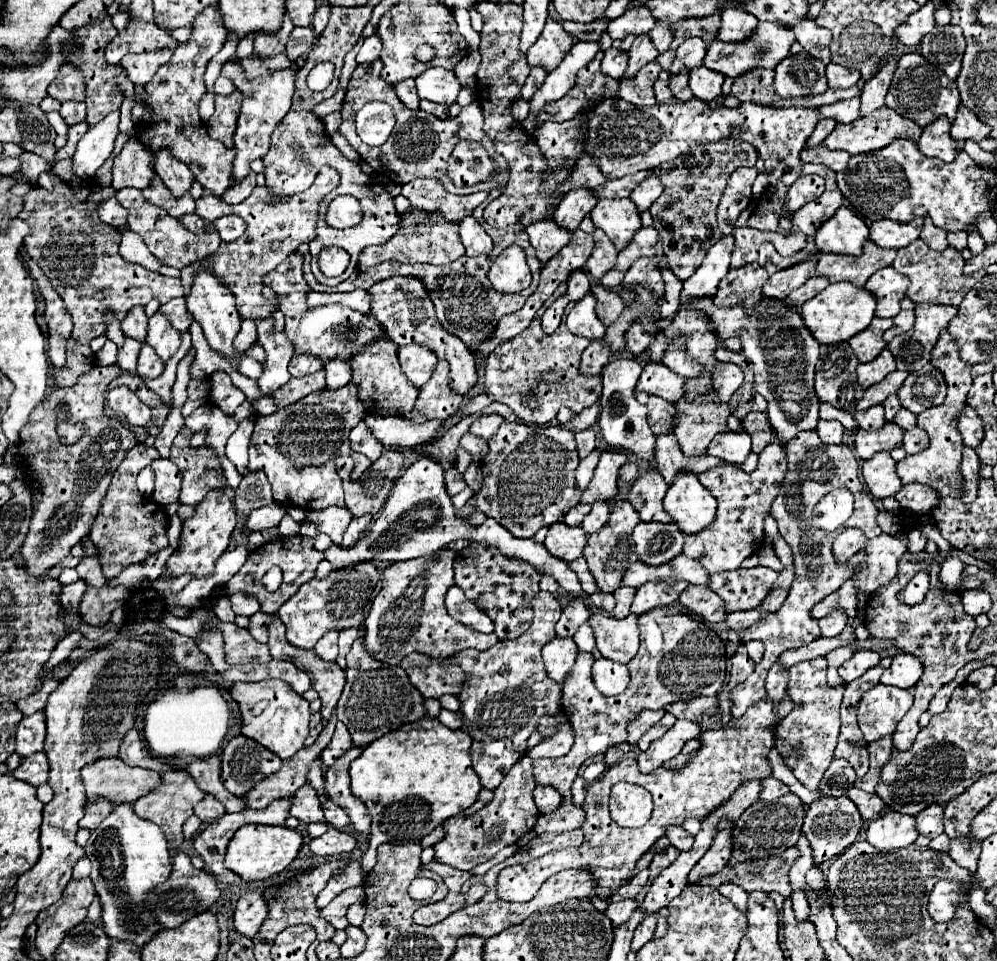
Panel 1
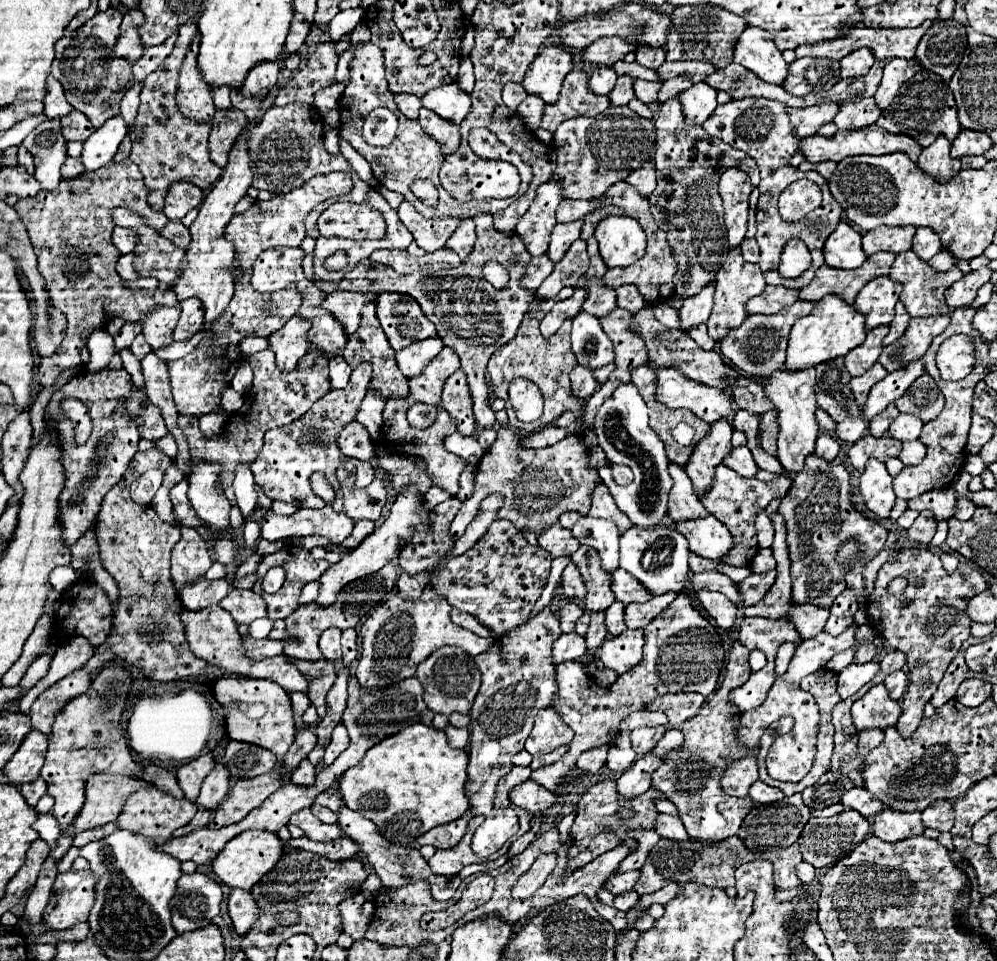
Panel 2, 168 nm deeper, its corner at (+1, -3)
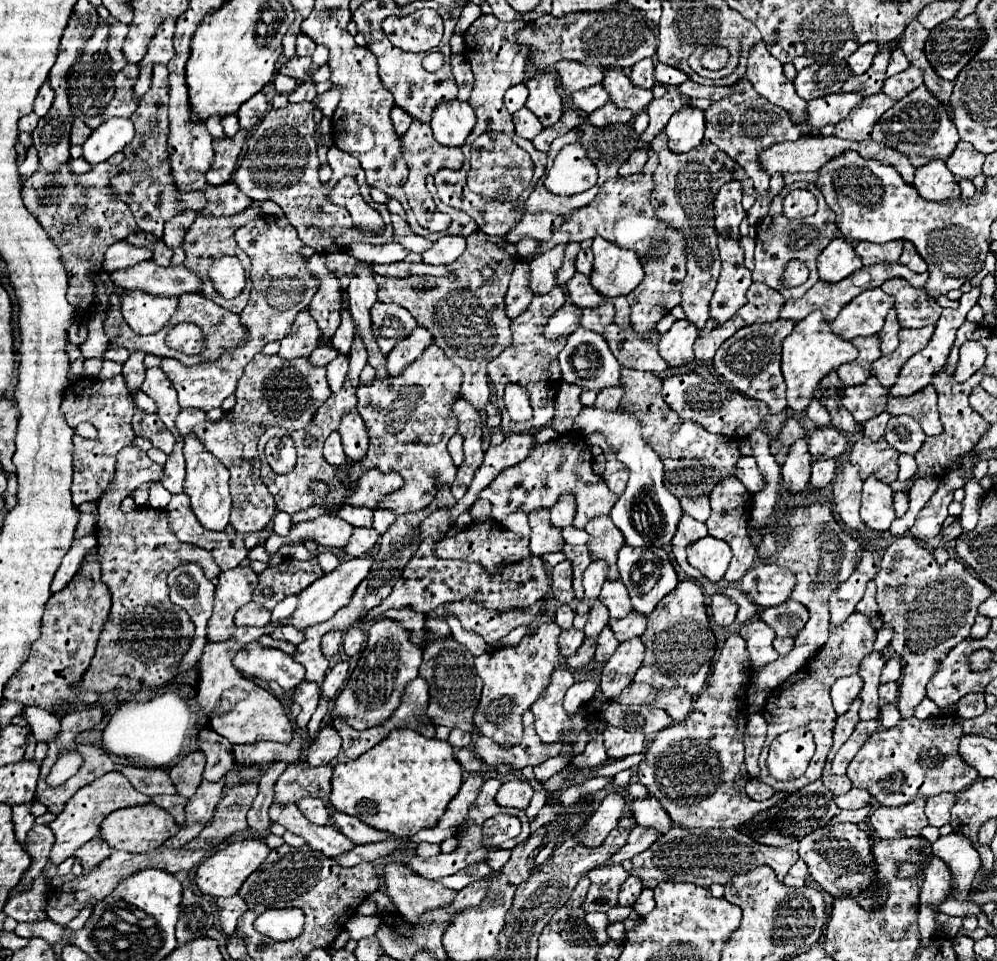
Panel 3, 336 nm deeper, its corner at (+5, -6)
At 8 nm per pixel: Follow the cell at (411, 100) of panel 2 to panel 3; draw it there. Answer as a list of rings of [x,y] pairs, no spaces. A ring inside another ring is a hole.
[[[393,107],[393,111],[391,111],[391,121],[393,121],[393,127],[395,127],[395,133],[401,137],[407,129],[409,129],[409,125],[411,125],[411,117],[403,111],[403,109],[397,109],[397,107]]]

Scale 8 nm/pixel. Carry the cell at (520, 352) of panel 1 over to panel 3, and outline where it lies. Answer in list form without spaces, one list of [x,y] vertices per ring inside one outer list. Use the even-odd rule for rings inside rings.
[[[525,313],[519,315],[513,323],[511,323],[511,331],[513,331],[513,343],[511,347],[507,347],[499,357],[495,357],[489,365],[487,365],[487,371],[489,371],[489,377],[495,385],[495,391],[497,391],[497,407],[499,407],[499,413],[501,413],[501,427],[505,431],[505,435],[511,435],[511,433],[523,433],[523,431],[531,431],[531,429],[541,429],[545,425],[551,423],[553,419],[553,413],[555,413],[555,407],[553,407],[553,401],[555,401],[555,395],[557,395],[557,389],[559,389],[559,361],[557,361],[557,355],[561,353],[565,341],[547,341],[539,331],[543,329],[527,329],[527,327],[543,327],[543,325],[533,325],[529,323],[527,325],[527,319],[525,319]],[[509,383],[517,383],[517,385],[523,385],[529,393],[529,399],[531,399],[531,407],[533,407],[533,419],[529,421],[523,421],[523,423],[513,423],[509,419],[509,413],[505,409],[505,403],[503,403],[503,389],[505,385]]]

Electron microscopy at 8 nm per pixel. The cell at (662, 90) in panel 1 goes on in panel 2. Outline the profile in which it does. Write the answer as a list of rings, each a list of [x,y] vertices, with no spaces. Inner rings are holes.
[[[635,80],[633,88],[635,88],[635,96],[649,106],[649,104],[655,104],[655,102],[657,102],[657,92],[659,92],[659,88],[661,88],[661,82]]]

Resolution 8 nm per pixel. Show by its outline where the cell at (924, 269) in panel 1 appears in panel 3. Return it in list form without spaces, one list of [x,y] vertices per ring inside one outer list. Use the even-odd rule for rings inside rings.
[[[889,279],[881,289],[895,297],[897,321],[903,329],[919,329],[937,323],[941,305],[931,299],[925,289],[913,289],[905,279]]]

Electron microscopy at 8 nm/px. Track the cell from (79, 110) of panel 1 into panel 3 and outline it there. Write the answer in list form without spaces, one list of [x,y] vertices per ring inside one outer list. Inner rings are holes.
[[[75,119],[71,129],[71,145],[83,145],[89,135],[91,135],[91,129],[81,119]]]

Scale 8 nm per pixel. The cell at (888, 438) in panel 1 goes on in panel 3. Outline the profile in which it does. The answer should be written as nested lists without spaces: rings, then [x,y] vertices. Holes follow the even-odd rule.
[[[861,437],[851,449],[851,463],[859,467],[863,481],[869,475],[875,475],[879,481],[891,485],[899,471],[897,457],[899,453],[885,439],[871,441],[869,437]]]

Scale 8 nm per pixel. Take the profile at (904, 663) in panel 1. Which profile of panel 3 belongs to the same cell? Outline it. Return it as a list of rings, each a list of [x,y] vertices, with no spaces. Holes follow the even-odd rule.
[[[885,683],[885,685],[879,687],[879,699],[881,699],[881,705],[895,703],[895,701],[897,701],[897,695],[899,695],[899,685],[897,685],[897,683]]]

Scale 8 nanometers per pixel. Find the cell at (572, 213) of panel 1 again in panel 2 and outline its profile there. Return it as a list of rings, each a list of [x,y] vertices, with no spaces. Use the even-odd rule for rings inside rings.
[[[579,218],[577,222],[565,222],[565,224],[555,224],[553,228],[553,234],[551,234],[551,244],[549,244],[549,250],[547,250],[547,256],[553,260],[553,262],[559,262],[565,252],[569,250],[571,242],[575,242],[581,234],[581,226],[583,226],[583,220]]]

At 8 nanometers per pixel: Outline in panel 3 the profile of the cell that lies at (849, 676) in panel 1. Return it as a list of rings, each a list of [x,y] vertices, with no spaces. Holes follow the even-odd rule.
[[[847,675],[835,681],[835,685],[831,687],[831,699],[837,715],[843,715],[849,711],[849,705],[853,703],[853,699],[859,697],[861,685],[863,685],[863,679],[859,675]]]

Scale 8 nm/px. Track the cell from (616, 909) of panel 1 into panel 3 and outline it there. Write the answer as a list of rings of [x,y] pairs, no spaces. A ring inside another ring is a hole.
[[[629,875],[629,877],[627,877],[627,881],[621,885],[621,893],[619,893],[619,905],[623,905],[623,907],[625,907],[625,905],[633,905],[633,903],[635,903],[635,899],[639,897],[641,889],[643,889],[641,879],[637,879],[637,877]]]

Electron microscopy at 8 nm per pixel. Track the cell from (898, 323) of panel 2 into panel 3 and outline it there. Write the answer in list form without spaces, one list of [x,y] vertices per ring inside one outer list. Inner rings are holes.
[[[891,309],[889,315],[887,315],[887,319],[885,319],[883,329],[877,333],[879,335],[879,341],[881,341],[881,353],[883,355],[889,355],[889,353],[893,353],[897,349],[897,345],[899,345],[899,337],[897,337],[899,331],[901,331],[901,327],[897,323],[895,311]]]

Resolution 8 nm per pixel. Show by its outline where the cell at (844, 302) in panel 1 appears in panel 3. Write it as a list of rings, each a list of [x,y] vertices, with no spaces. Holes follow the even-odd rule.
[[[813,311],[803,321],[795,323],[795,329],[791,331],[791,335],[783,339],[783,345],[781,345],[781,373],[787,385],[787,407],[797,413],[805,411],[813,399],[813,391],[817,389],[819,381],[839,365],[855,361],[857,355],[859,355],[857,349],[849,341],[839,339],[831,331],[821,311]]]

